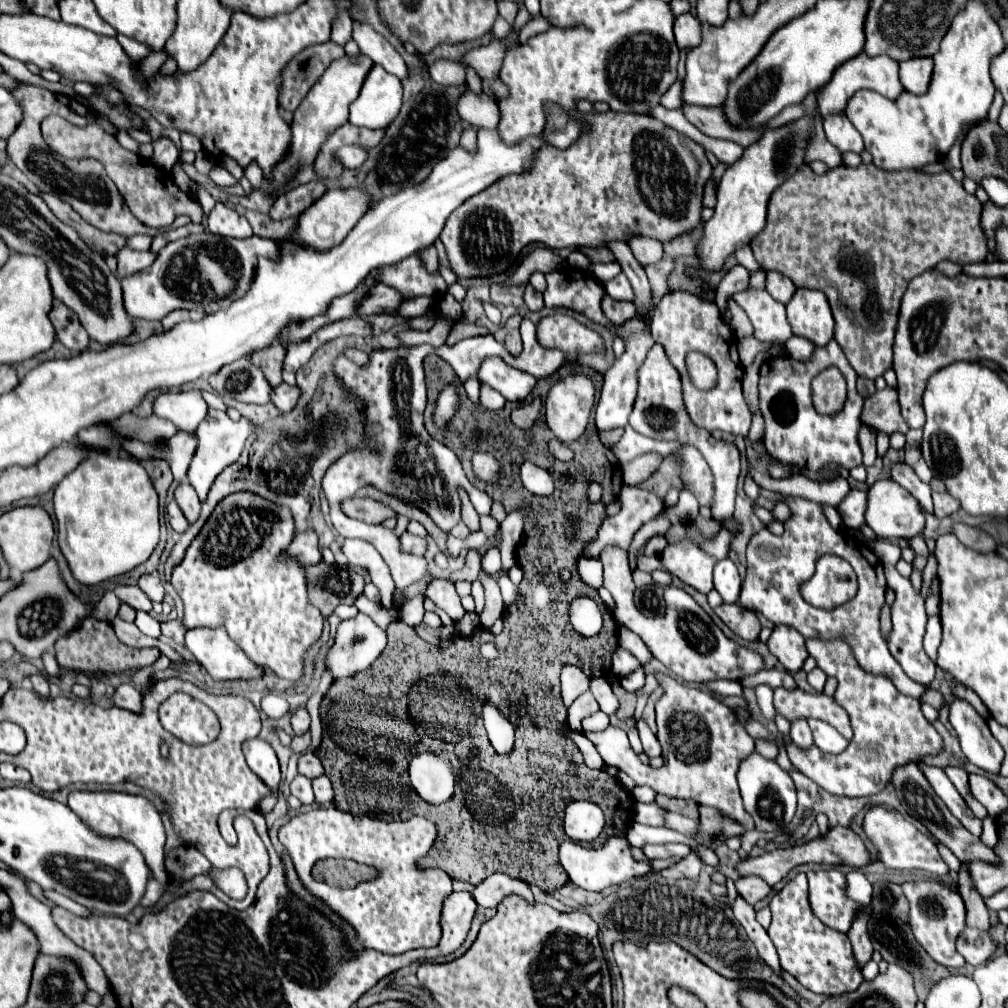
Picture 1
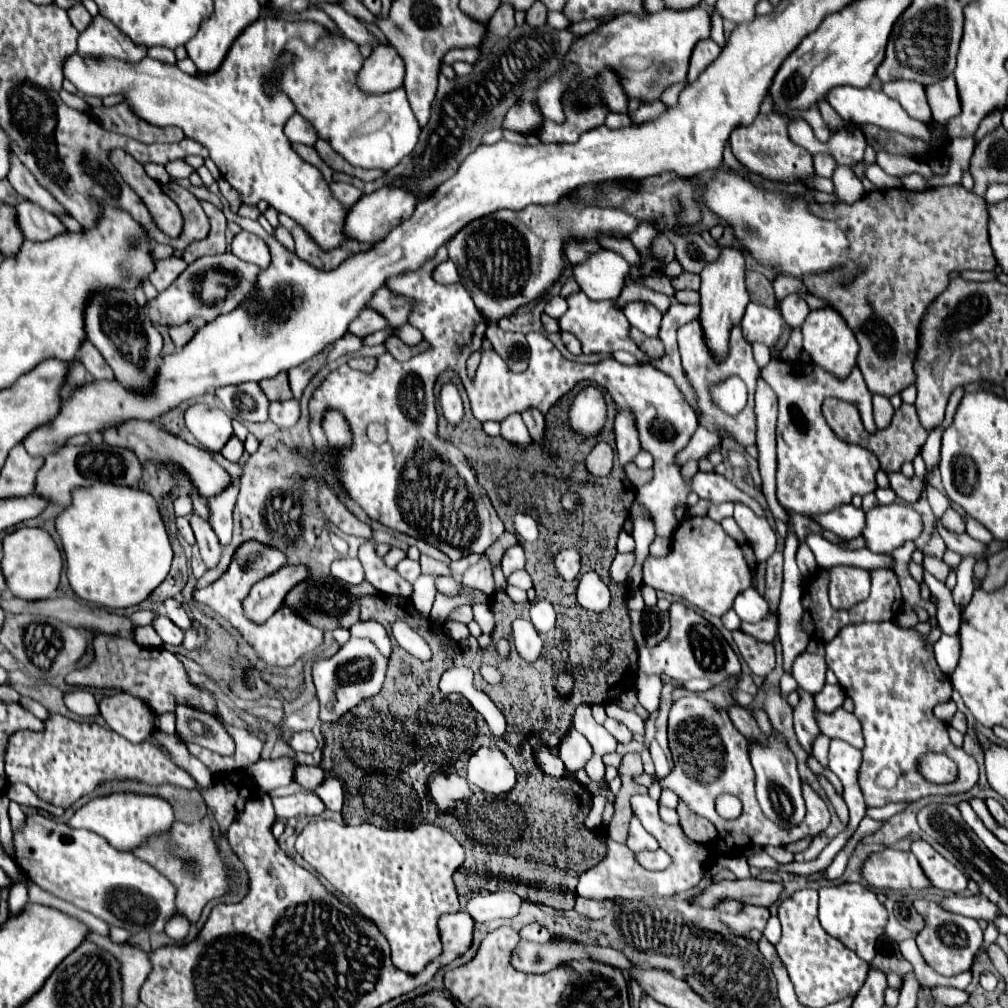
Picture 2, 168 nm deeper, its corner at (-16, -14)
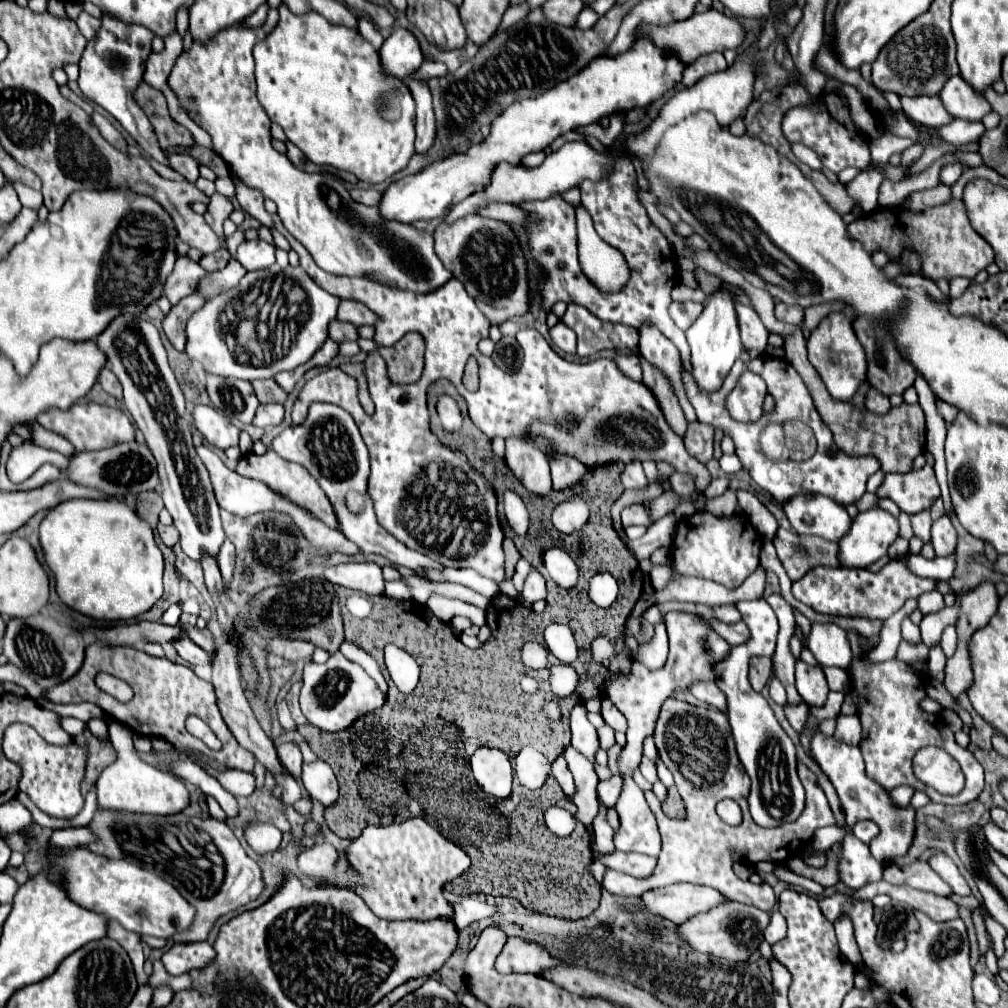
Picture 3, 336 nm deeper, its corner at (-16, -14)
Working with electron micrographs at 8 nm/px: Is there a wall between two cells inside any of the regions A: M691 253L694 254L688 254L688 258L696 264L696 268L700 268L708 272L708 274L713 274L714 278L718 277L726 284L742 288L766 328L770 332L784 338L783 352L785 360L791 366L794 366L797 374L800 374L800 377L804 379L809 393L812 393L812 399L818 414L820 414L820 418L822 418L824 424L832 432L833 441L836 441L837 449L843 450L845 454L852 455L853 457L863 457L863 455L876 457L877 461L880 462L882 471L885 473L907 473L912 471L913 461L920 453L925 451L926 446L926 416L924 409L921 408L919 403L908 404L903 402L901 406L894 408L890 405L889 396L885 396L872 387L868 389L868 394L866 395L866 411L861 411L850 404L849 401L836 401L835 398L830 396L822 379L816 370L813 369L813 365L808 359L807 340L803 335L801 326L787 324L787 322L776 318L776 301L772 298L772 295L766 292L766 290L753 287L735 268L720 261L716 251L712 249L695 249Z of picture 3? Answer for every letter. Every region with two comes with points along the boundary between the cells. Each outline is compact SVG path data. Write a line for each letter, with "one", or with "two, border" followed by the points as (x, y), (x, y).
A: two, border (893, 407), (882, 415), (866, 410)

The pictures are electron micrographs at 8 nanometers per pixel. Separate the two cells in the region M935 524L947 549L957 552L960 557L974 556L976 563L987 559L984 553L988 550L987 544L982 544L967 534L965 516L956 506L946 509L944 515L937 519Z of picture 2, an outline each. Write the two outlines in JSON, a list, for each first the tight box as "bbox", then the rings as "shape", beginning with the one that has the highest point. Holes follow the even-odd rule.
[{"bbox":[939,506,965,533],"shape":[[[956,506],[946,509],[939,520],[941,525],[952,533],[963,533],[965,531],[965,516]]]},{"bbox":[935,519,988,563],"shape":[[[939,519],[935,521],[935,524],[942,540],[946,543],[947,549],[957,552],[960,557],[974,556],[976,563],[987,559],[984,553],[988,550],[987,544],[982,544],[982,542],[970,537],[966,531],[963,533],[952,533],[952,531],[946,530]]]}]

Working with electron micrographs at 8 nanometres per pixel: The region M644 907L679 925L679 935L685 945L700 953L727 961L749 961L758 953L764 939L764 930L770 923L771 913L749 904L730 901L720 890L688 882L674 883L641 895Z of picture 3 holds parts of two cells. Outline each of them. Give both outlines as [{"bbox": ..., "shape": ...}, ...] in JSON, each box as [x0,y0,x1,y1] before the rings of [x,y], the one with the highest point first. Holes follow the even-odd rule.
[{"bbox":[641,882,730,925],"shape":[[[688,882],[645,891],[645,894],[641,895],[641,900],[652,915],[663,916],[677,925],[693,918],[693,915],[711,910],[720,903],[730,902],[720,890]]]},{"bbox":[679,901,771,961],"shape":[[[730,901],[720,903],[702,914],[693,915],[679,925],[679,935],[685,945],[693,946],[700,953],[713,955],[727,961],[749,961],[754,958],[752,952],[758,953],[759,945],[764,939],[764,930],[770,923],[771,913],[749,904]]]}]

